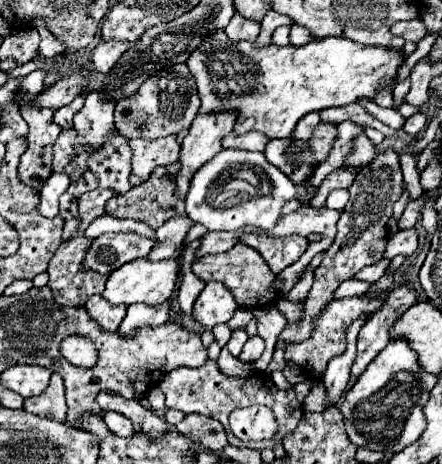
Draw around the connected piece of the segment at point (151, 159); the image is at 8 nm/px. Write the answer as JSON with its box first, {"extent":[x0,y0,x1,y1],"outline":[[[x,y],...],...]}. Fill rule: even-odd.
{"extent":[128,136,180,186],"outline":[[[176,136],[158,138],[154,142],[136,138],[136,140],[130,140],[128,144],[132,150],[132,174],[130,174],[132,186],[140,186],[142,182],[148,180],[148,176],[154,168],[176,162],[178,154],[180,154]]]}

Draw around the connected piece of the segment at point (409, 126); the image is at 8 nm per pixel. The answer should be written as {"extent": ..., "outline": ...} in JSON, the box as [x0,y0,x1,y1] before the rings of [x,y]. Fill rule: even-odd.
{"extent":[402,112,426,136],"outline":[[[422,112],[414,114],[412,118],[408,118],[406,124],[402,126],[402,130],[404,130],[406,134],[410,134],[410,136],[418,136],[424,128],[426,128],[426,116],[424,116]]]}

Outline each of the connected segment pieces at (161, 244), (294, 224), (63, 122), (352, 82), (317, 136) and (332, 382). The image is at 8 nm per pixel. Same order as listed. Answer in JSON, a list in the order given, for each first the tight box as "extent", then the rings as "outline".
[{"extent":[148,216,192,260],"outline":[[[176,216],[170,218],[166,224],[162,224],[156,234],[156,246],[148,254],[150,260],[162,260],[162,258],[180,258],[180,244],[184,242],[188,230],[192,228],[192,220],[188,216]]]},{"extent":[270,206,341,252],"outline":[[[302,206],[298,208],[296,212],[284,216],[282,220],[278,220],[278,226],[274,226],[270,232],[270,236],[290,236],[290,234],[298,234],[298,236],[308,236],[312,232],[316,234],[322,234],[322,240],[316,244],[318,252],[326,252],[326,248],[334,242],[334,236],[336,236],[336,225],[340,220],[341,212],[338,210],[332,210],[330,208],[312,208],[312,206]]]},{"extent":[54,96,84,130],"outline":[[[78,96],[74,102],[70,102],[66,108],[60,108],[58,112],[54,112],[54,122],[62,128],[62,130],[70,130],[72,128],[72,118],[74,114],[82,108],[84,104],[84,96]]]},{"extent":[186,30,406,138],"outline":[[[224,30],[208,36],[202,46],[190,56],[186,62],[190,72],[196,78],[198,94],[202,100],[200,112],[220,112],[220,110],[238,110],[238,120],[234,132],[246,134],[250,130],[258,130],[268,134],[270,138],[288,138],[296,122],[308,112],[320,112],[330,106],[346,106],[358,102],[360,98],[370,98],[382,108],[390,108],[392,102],[392,84],[398,76],[400,66],[406,56],[396,48],[382,46],[362,46],[348,38],[324,38],[314,40],[306,46],[264,46],[256,48],[252,42],[230,42]]]},{"extent":[308,122,338,168],"outline":[[[320,122],[320,124],[314,128],[314,132],[312,132],[310,140],[308,140],[310,150],[314,152],[314,168],[320,166],[320,164],[328,158],[332,146],[334,146],[334,140],[336,140],[336,136],[338,136],[336,126],[338,126],[338,124]]]},{"extent":[322,316,366,406],"outline":[[[362,316],[348,328],[348,332],[346,332],[346,336],[348,336],[346,352],[342,356],[336,356],[334,360],[330,360],[330,364],[328,364],[328,368],[326,368],[324,376],[322,376],[322,384],[324,384],[328,400],[330,400],[328,406],[334,406],[342,398],[342,392],[348,386],[350,366],[352,366],[354,356],[356,356],[356,338],[358,338],[358,332],[360,332],[364,322],[366,322],[366,318]]]}]

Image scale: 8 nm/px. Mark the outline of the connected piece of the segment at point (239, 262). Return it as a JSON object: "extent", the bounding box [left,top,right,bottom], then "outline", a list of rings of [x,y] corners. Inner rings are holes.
{"extent":[192,244,278,308],"outline":[[[236,244],[232,250],[228,252],[222,252],[222,254],[212,254],[212,256],[200,256],[194,260],[192,264],[194,268],[194,274],[204,280],[204,282],[212,282],[212,280],[218,280],[222,282],[236,298],[236,302],[242,306],[242,308],[260,308],[260,306],[268,306],[272,304],[278,294],[276,290],[272,288],[272,282],[276,278],[276,274],[268,268],[266,260],[260,256],[258,250],[246,246],[246,244]]]}

